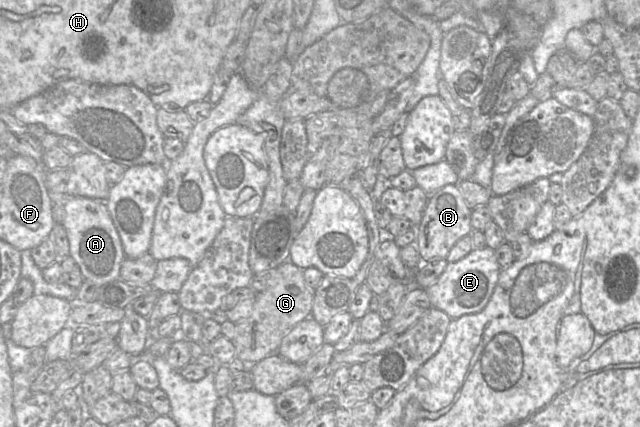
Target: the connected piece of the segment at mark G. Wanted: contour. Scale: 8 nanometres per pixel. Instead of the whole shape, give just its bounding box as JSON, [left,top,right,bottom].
[231,261,315,363]

